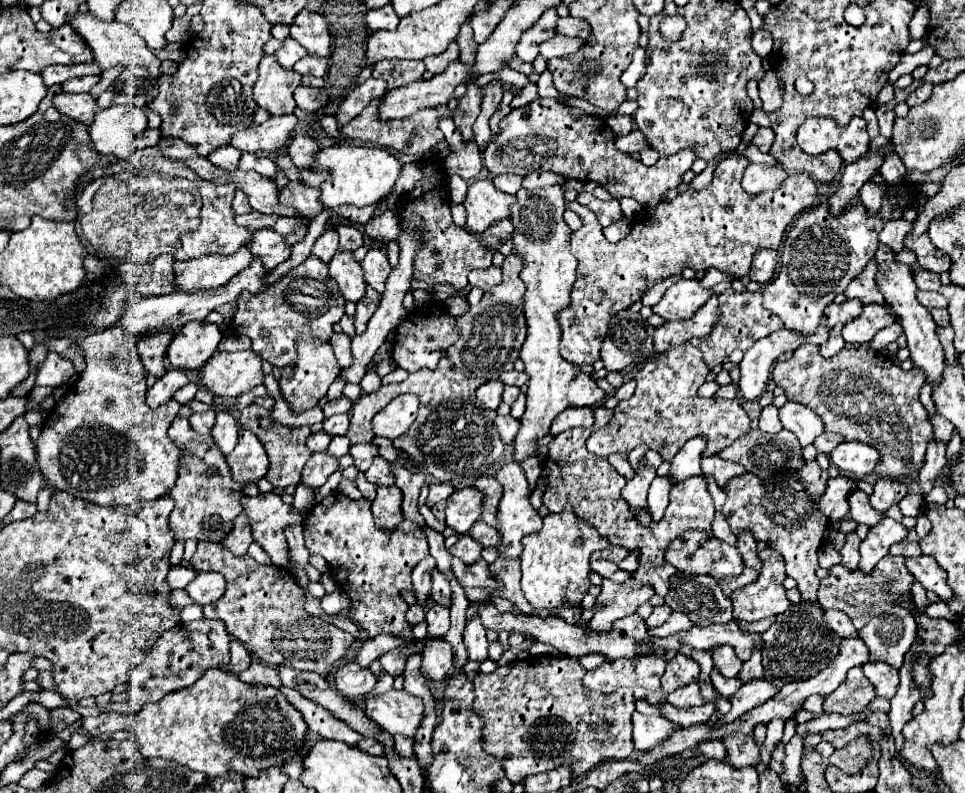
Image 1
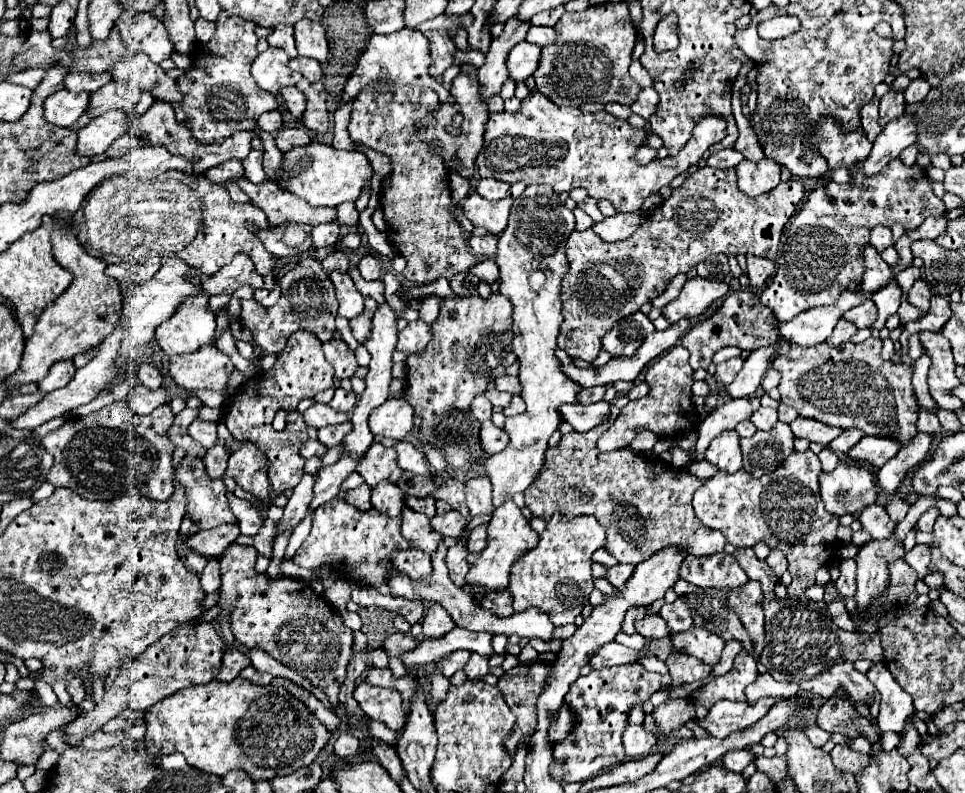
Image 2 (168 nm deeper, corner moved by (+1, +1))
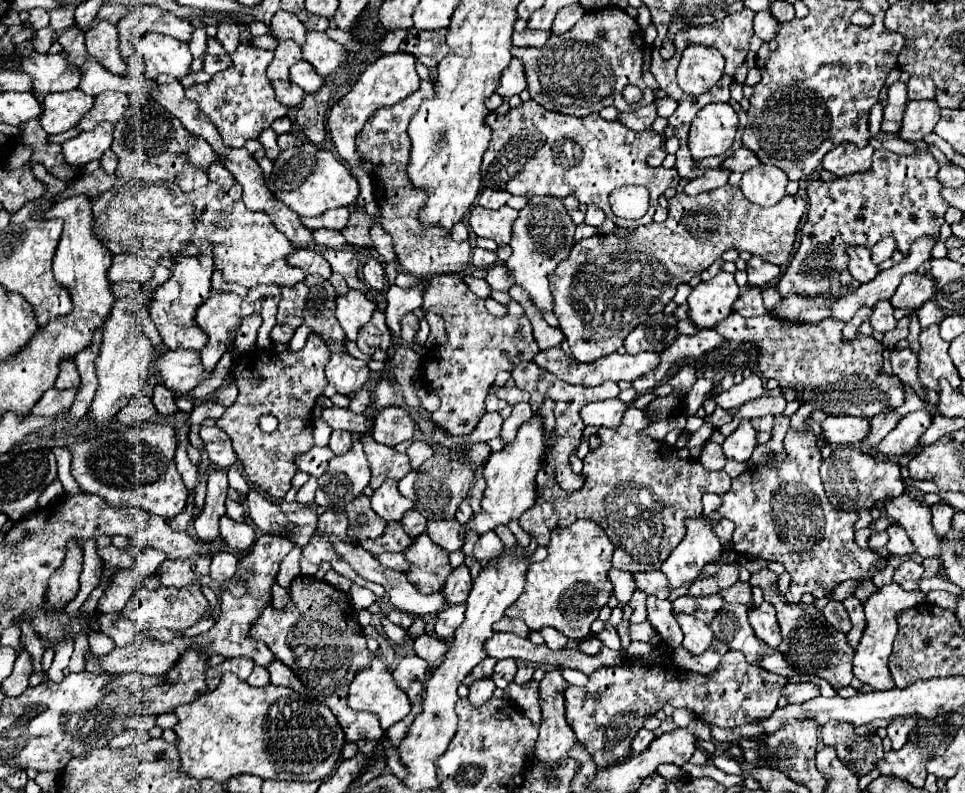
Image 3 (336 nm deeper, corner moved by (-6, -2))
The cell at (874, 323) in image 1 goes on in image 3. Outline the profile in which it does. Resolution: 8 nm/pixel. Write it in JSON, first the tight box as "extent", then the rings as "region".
{"extent":[891,272,935,310],"region":[[[919,272],[903,276],[895,296],[891,298],[891,304],[895,308],[905,308],[905,310],[917,310],[925,300],[929,300],[935,292],[935,282]]]}

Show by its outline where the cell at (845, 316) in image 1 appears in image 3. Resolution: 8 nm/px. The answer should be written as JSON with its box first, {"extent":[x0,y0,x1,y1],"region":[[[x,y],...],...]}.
{"extent":[869,300,897,332],"region":[[[881,300],[881,302],[875,306],[869,322],[871,322],[873,330],[877,330],[877,332],[893,330],[893,328],[897,326],[897,320],[895,320],[895,316],[893,316],[891,302],[889,302],[889,300]]]}

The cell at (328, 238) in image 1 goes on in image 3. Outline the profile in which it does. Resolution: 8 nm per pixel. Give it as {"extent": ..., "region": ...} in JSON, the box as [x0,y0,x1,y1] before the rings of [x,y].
{"extent":[313,228,347,248],"region":[[[319,228],[313,232],[313,238],[315,238],[315,244],[319,248],[345,248],[347,246],[347,240],[343,238],[341,232],[337,230],[329,230],[329,228]]]}

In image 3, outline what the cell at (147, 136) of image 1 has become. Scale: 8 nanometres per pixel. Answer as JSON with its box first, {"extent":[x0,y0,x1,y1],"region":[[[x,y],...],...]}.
{"extent":[101,150,119,174],"region":[[[107,150],[107,152],[103,154],[103,158],[101,158],[101,168],[107,170],[107,174],[115,174],[117,162],[119,162],[119,160],[117,160],[115,152],[113,152],[113,150]]]}

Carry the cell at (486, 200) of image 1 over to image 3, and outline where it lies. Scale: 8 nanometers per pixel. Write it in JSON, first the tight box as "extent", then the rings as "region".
{"extent":[469,206,517,244],"region":[[[475,206],[469,212],[469,226],[479,238],[491,238],[497,244],[509,244],[511,240],[511,226],[517,218],[517,210],[503,206],[499,210],[487,210]]]}

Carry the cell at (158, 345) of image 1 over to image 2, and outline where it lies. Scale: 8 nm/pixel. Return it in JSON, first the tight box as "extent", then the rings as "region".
{"extent":[138,363,162,389],"region":[[[142,363],[138,367],[138,381],[146,385],[148,389],[158,389],[162,385],[162,373],[156,365],[152,363]]]}

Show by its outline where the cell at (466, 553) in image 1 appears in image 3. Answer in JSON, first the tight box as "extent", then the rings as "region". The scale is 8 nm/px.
{"extent":[443,566,471,606],"region":[[[459,566],[449,574],[449,578],[447,578],[445,586],[443,586],[443,596],[445,596],[449,606],[455,606],[455,604],[463,604],[467,600],[469,590],[471,590],[469,568]]]}

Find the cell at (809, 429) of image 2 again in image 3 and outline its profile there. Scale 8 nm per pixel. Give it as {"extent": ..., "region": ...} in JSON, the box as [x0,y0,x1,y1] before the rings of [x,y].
{"extent":[823,416,871,444],"region":[[[829,416],[823,424],[823,434],[827,436],[827,444],[859,444],[869,434],[871,420],[863,416]]]}

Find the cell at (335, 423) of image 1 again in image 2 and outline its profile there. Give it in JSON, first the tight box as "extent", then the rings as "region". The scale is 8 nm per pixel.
{"extent":[318,421,352,447],"region":[[[346,421],[346,423],[340,423],[340,425],[330,425],[330,427],[320,427],[318,429],[318,439],[326,445],[326,447],[332,447],[332,445],[338,445],[344,435],[348,435],[352,431],[352,423]]]}

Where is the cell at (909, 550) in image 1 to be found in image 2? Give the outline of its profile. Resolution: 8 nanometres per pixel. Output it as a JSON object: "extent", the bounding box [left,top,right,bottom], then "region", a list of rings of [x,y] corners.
{"extent":[904,545,930,579],"region":[[[914,545],[914,549],[904,555],[904,561],[908,565],[912,565],[916,569],[916,573],[918,573],[918,579],[922,579],[928,573],[928,565],[930,565],[928,545]]]}

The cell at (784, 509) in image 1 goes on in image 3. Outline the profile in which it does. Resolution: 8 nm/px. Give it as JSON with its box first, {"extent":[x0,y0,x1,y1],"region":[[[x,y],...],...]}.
{"extent":[717,430,887,604],"region":[[[789,430],[787,438],[783,440],[785,446],[785,460],[775,466],[763,466],[763,468],[749,468],[741,476],[733,478],[733,486],[727,494],[723,494],[723,504],[717,510],[727,520],[735,522],[735,534],[733,534],[733,550],[739,554],[749,554],[763,560],[777,560],[785,566],[785,570],[791,574],[789,590],[785,592],[785,598],[789,604],[797,604],[803,594],[813,592],[815,588],[837,588],[839,584],[847,580],[859,580],[859,578],[871,578],[873,572],[879,572],[887,566],[883,562],[883,556],[879,556],[871,548],[859,548],[853,540],[853,524],[859,520],[857,512],[843,512],[837,510],[823,490],[823,482],[819,476],[821,466],[821,452],[817,446],[817,436],[813,432],[801,432],[801,430]]]}

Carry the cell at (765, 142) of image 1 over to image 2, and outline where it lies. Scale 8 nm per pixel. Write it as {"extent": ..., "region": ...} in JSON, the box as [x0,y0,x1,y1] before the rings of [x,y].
{"extent":[732,60,764,161],"region":[[[748,60],[740,70],[736,80],[732,85],[732,114],[738,123],[738,131],[740,131],[740,137],[734,145],[734,149],[738,149],[746,159],[750,161],[760,161],[764,159],[764,151],[760,149],[760,141],[756,137],[756,131],[750,127],[748,119],[744,117],[742,113],[741,104],[741,89],[746,85],[746,77],[748,72],[754,67],[751,60]]]}

